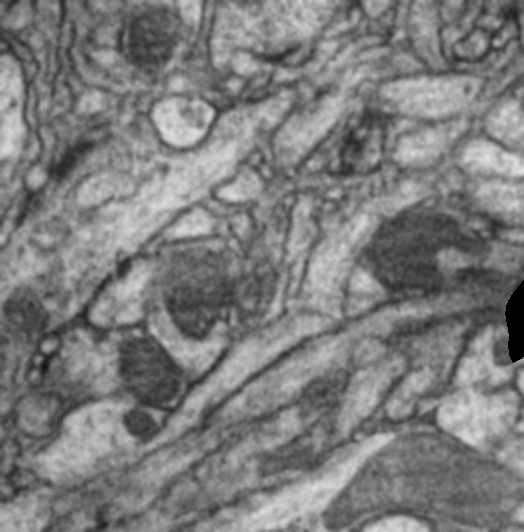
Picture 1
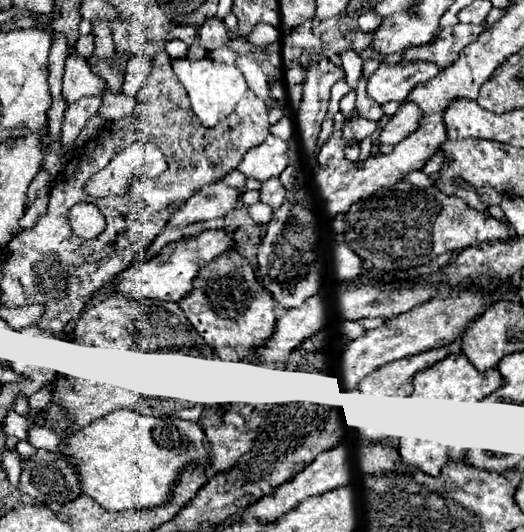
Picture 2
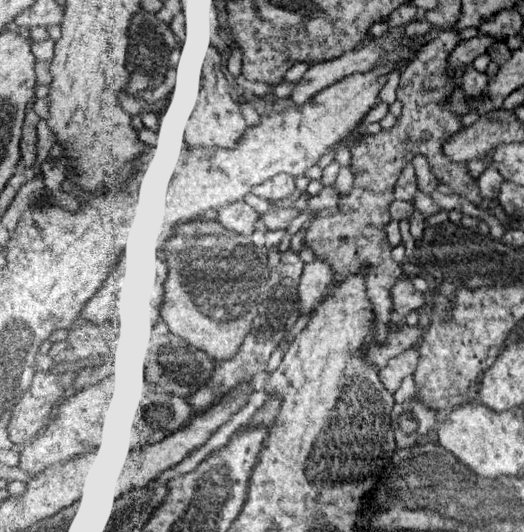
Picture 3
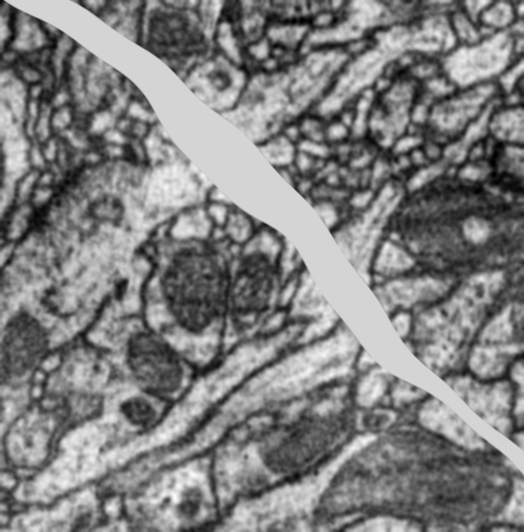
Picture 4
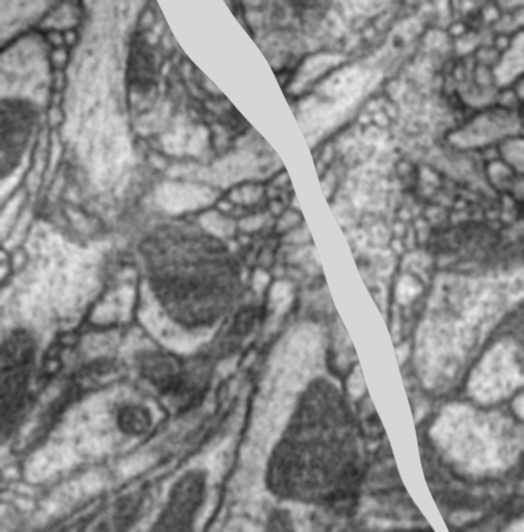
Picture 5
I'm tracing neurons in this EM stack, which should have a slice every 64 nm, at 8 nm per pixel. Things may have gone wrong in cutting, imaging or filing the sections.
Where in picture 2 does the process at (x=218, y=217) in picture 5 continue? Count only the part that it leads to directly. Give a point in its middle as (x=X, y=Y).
(x=213, y=202)

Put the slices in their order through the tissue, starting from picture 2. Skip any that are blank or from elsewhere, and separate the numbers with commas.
2, 1, 4, 3, 5

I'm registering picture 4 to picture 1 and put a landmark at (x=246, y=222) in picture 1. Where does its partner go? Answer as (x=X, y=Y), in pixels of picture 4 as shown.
(x=242, y=221)

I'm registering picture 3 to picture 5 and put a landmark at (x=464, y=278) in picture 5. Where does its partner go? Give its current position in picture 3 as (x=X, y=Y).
(x=465, y=291)

